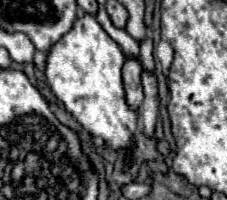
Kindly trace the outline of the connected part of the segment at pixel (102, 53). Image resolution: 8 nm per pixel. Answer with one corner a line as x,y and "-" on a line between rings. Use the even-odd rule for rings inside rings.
84,16
78,18
72,26
72,30
68,34
62,36
62,40
52,46
52,50
48,52
46,58
46,80
48,86
52,88
52,92
56,94
58,100
64,102
66,110
80,122
80,126
90,132
96,138
102,138
106,142
106,146
110,146
116,152
124,152
124,168
130,166
132,158
130,152
134,150
134,134
138,128
138,112
132,110
126,104
126,96
124,96
124,86
122,86
122,64
124,64
124,54
122,48
104,32
104,28
98,24
98,20
94,16

